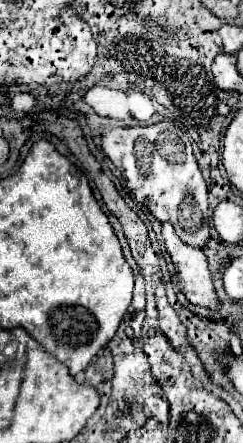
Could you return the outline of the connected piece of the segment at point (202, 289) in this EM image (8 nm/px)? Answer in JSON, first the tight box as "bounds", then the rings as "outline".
{"bounds":[163,222,219,308],"outline":[[[163,222],[163,240],[173,264],[177,266],[177,280],[185,298],[191,304],[217,308],[219,298],[215,294],[203,250],[181,242],[181,238],[175,234],[175,228],[171,228],[169,222]]]}

